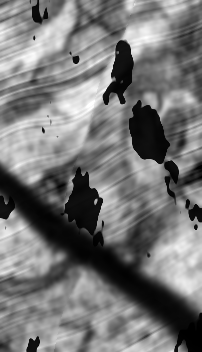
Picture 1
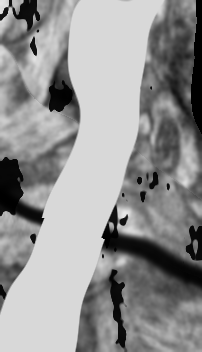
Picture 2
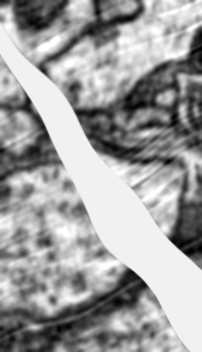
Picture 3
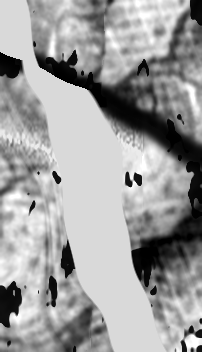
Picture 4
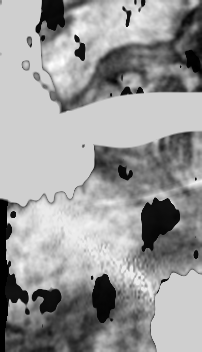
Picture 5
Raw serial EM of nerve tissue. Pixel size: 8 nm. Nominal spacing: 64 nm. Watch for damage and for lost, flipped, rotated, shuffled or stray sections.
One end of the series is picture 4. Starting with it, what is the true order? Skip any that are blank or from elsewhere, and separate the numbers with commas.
4, 3, 5, 2, 1

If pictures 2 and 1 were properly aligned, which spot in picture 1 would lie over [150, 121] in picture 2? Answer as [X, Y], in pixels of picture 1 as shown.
[157, 101]

